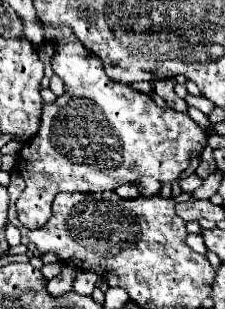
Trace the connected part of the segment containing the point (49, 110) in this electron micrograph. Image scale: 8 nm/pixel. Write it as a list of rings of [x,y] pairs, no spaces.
[[[44,24],[44,38],[54,44],[52,70],[64,80],[64,94],[54,104],[44,106],[38,134],[22,146],[16,158],[16,170],[26,182],[24,192],[16,200],[18,220],[24,228],[42,228],[50,218],[50,204],[60,192],[106,192],[116,190],[120,184],[136,182],[142,176],[152,176],[160,182],[174,182],[188,168],[188,154],[192,150],[204,150],[208,136],[200,126],[192,122],[188,114],[160,108],[148,94],[108,78],[102,60],[82,44],[78,46],[78,38],[72,28],[52,28]]]

